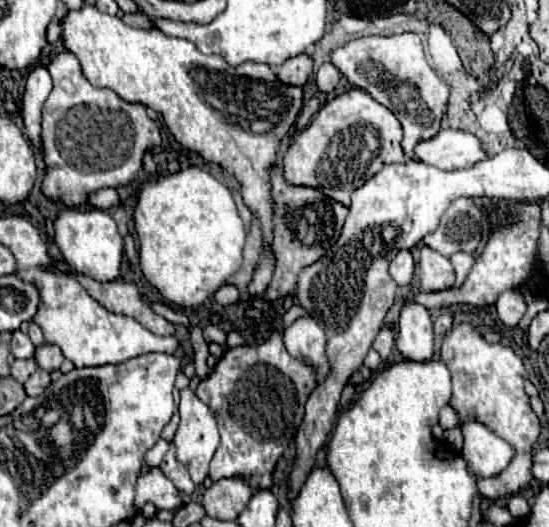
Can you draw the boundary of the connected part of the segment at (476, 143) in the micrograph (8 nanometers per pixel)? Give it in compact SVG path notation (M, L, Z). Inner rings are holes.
M445 128L439 136L419 142L415 154L429 166L441 170L471 168L477 162L487 160L485 142L467 130Z

